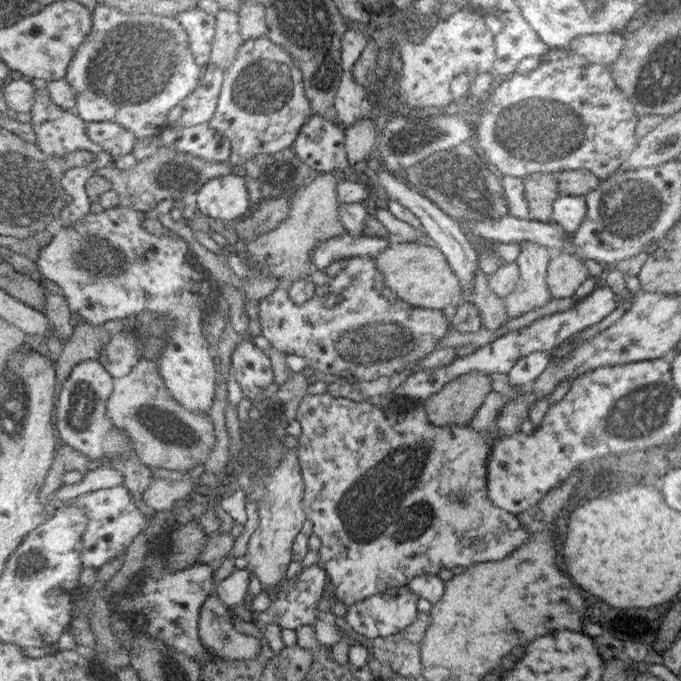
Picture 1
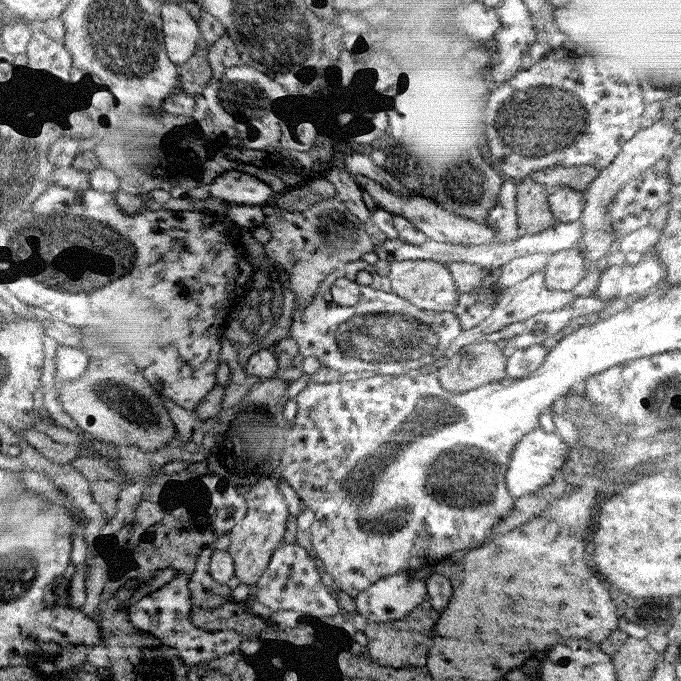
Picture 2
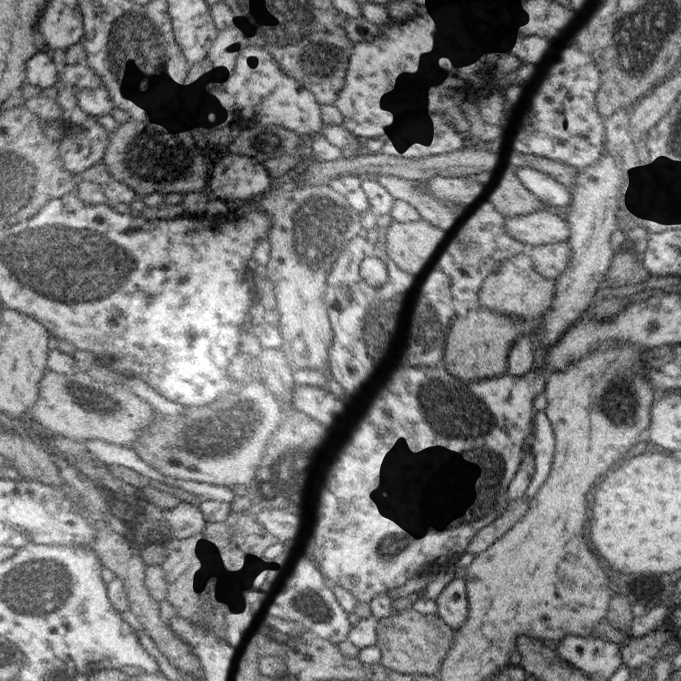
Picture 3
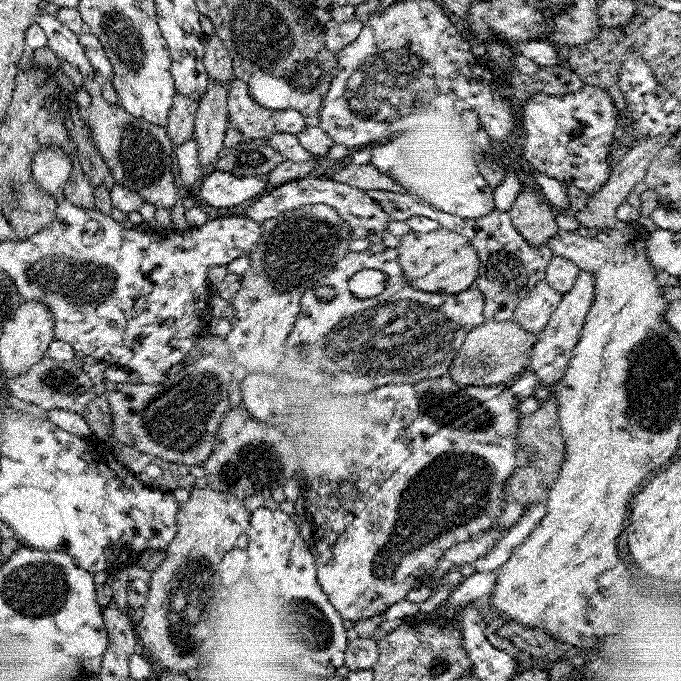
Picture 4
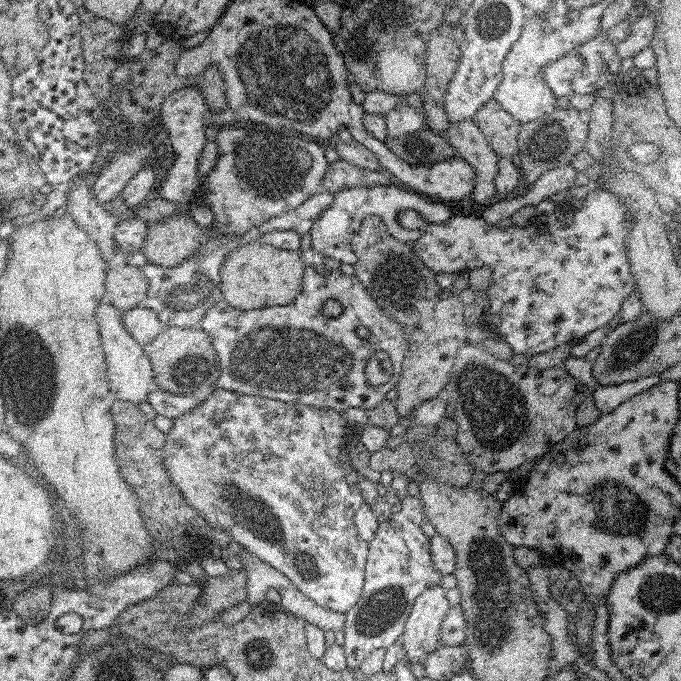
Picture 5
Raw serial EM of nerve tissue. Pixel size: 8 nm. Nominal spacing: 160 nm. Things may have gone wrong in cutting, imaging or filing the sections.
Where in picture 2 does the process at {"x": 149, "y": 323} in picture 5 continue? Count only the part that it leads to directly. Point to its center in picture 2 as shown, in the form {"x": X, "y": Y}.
{"x": 526, "y": 299}

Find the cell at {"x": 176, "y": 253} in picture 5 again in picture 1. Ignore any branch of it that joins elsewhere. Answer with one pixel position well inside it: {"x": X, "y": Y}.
{"x": 541, "y": 191}

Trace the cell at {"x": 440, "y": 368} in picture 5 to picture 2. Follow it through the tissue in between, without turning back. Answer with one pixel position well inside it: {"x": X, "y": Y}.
{"x": 308, "y": 245}

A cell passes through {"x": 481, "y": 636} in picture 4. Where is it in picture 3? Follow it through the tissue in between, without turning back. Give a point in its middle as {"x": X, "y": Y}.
{"x": 453, "y": 606}

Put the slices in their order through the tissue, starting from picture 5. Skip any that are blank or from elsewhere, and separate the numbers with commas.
5, 4, 3, 2, 1

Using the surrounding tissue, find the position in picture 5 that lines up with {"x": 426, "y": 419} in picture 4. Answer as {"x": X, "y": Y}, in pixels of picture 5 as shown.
{"x": 227, "y": 422}

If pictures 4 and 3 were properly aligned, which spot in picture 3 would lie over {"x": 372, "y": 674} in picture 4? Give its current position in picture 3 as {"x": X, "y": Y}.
{"x": 372, "y": 660}

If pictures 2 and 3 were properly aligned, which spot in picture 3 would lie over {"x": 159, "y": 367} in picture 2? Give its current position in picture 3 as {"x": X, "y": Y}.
{"x": 175, "y": 388}

